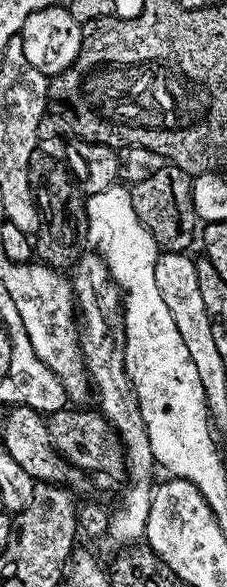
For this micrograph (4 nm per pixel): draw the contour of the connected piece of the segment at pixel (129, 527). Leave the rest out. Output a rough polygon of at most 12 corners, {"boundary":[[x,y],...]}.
{"boundary":[[95,251],[70,270],[79,350],[125,458],[107,531],[146,534],[157,469],[125,367],[119,288]]}

